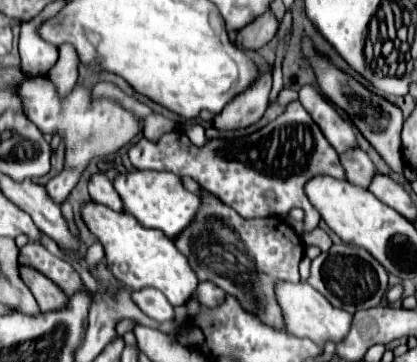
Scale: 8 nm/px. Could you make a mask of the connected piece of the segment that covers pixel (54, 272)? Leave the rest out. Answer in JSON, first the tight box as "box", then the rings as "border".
{"box":[20,237,84,297],"border":[[[44,237],[44,245],[28,243],[20,251],[22,265],[40,271],[50,281],[54,281],[68,297],[72,297],[72,293],[82,289],[84,283],[80,279],[80,273],[68,261],[62,259],[66,257],[62,257],[60,249],[46,237]]]}

